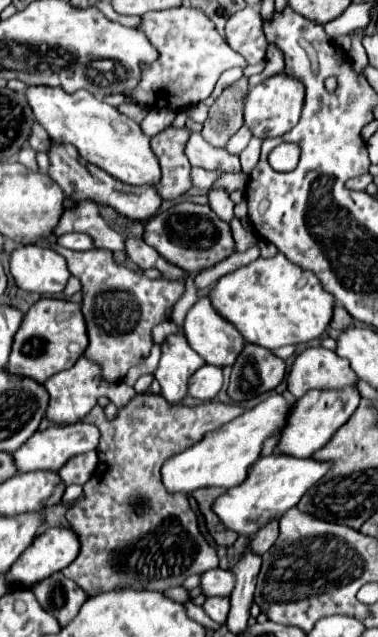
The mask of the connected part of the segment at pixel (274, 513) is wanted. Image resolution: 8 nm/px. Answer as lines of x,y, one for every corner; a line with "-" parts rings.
273,453
269,457
261,457
251,469
249,477
243,485
231,487
225,495
221,495
213,511
225,523
225,527
233,529
239,535
251,537
269,521
279,519
285,511
295,507
299,499
329,471
331,463
315,461
315,459
297,459
283,453

